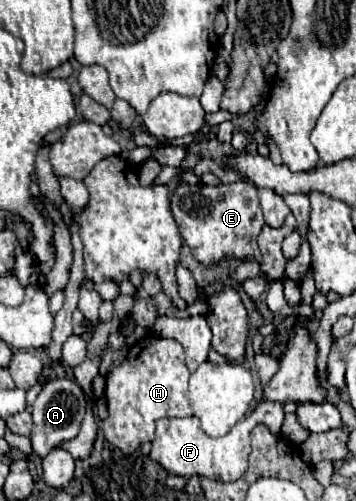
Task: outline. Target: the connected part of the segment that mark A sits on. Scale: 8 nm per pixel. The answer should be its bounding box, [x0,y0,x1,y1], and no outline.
[30,378,86,458]

